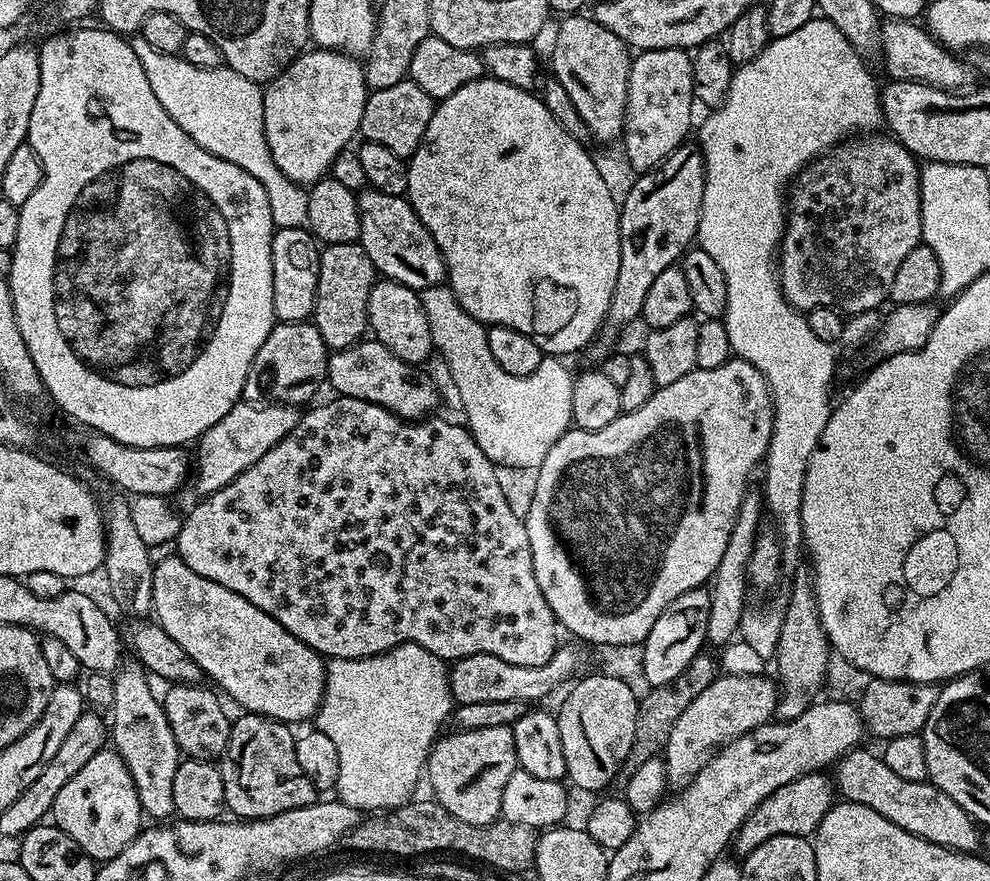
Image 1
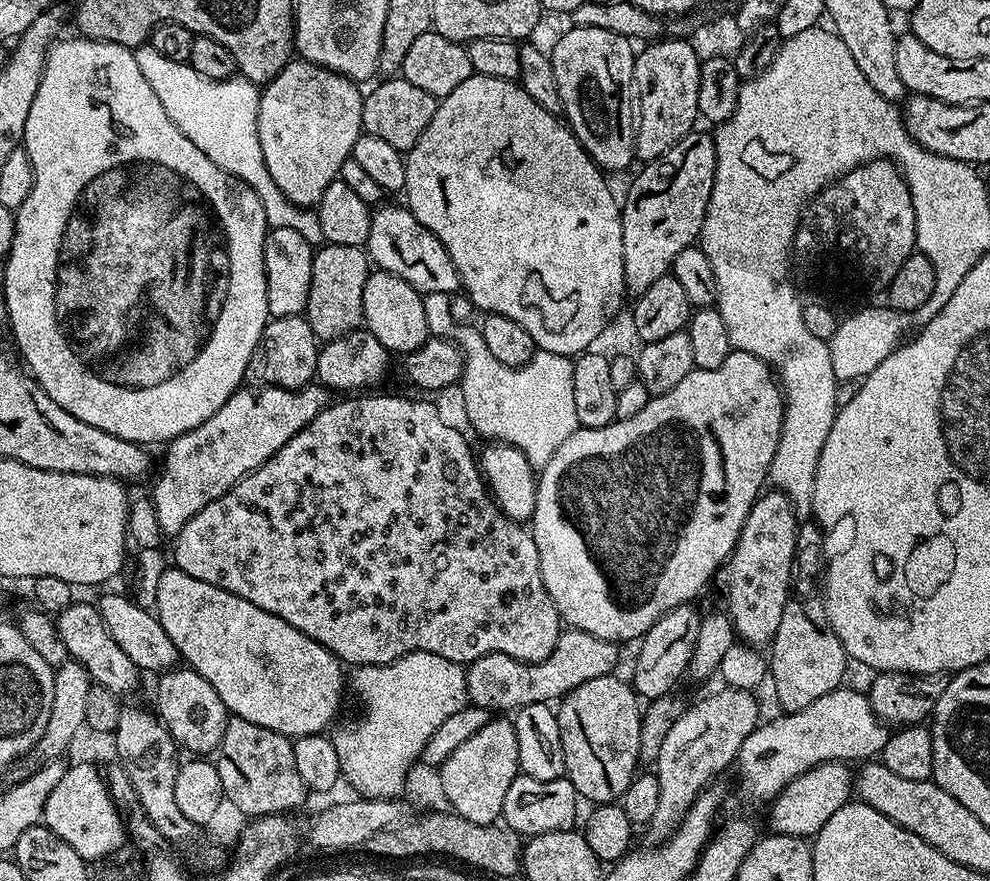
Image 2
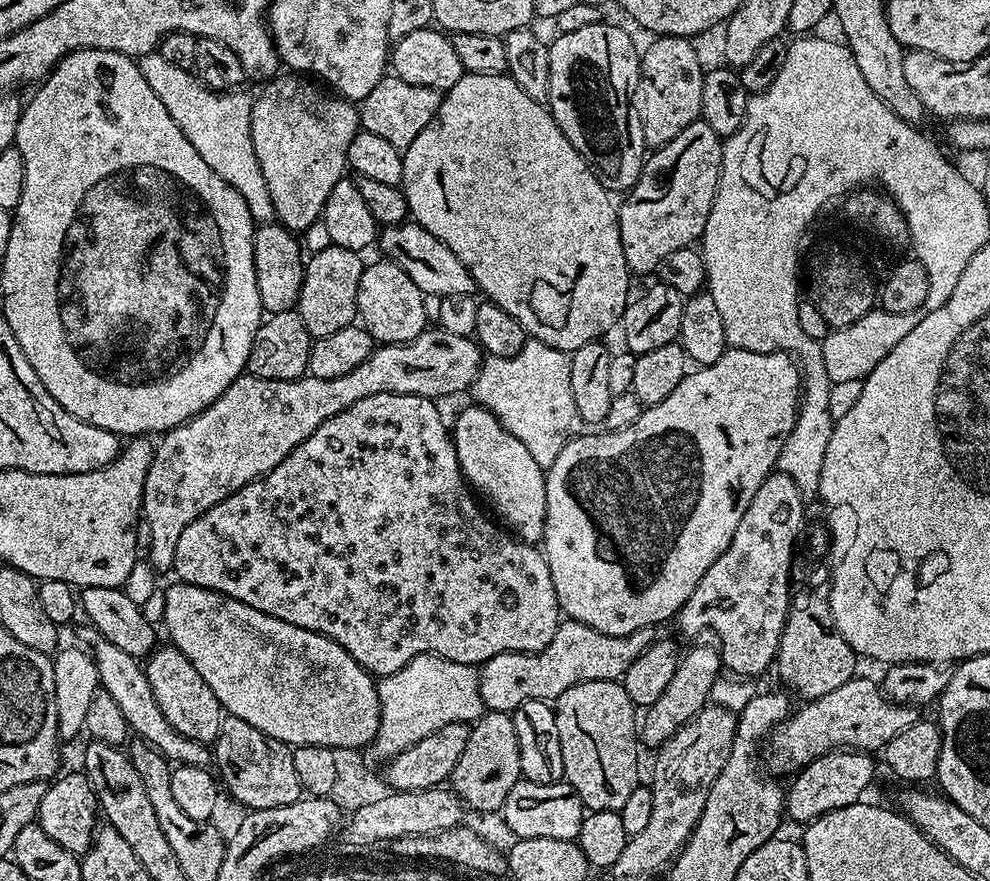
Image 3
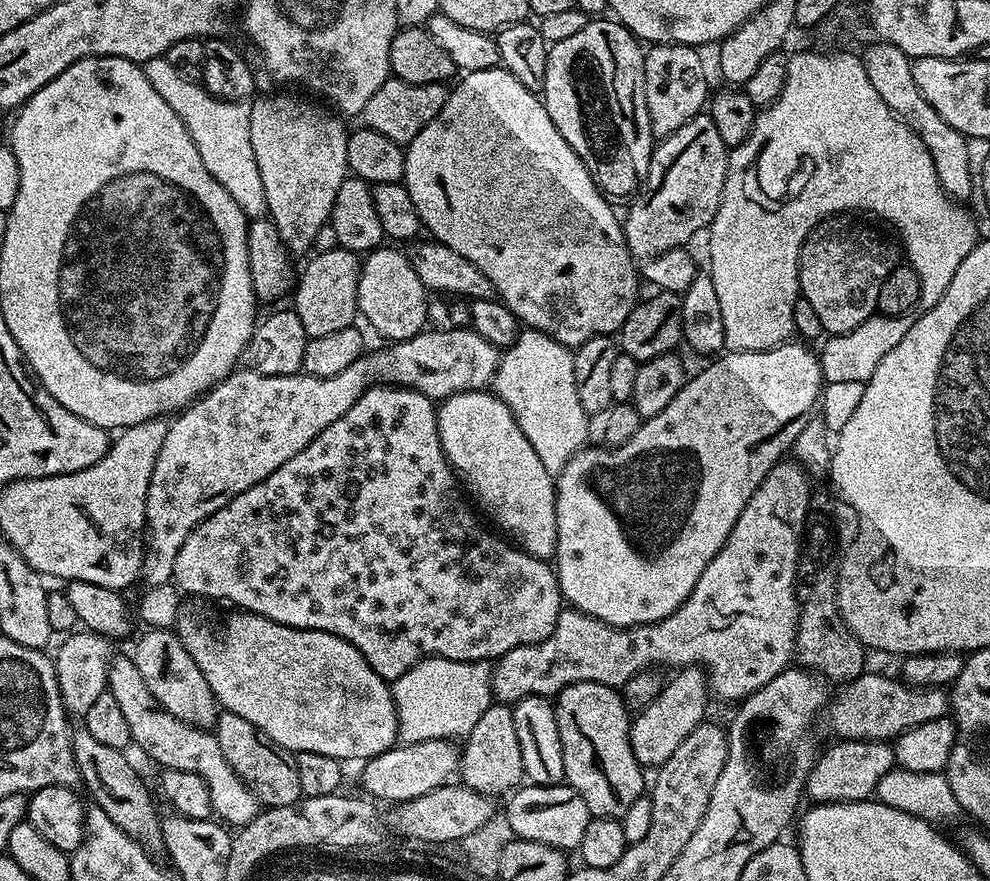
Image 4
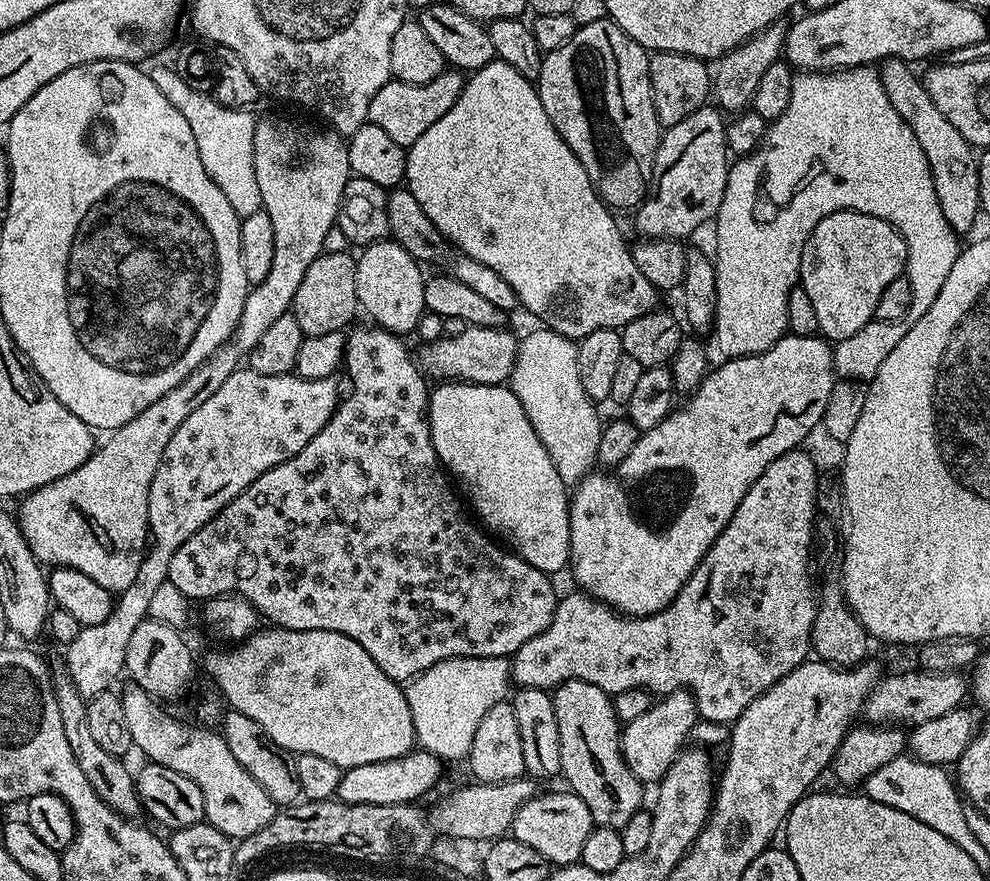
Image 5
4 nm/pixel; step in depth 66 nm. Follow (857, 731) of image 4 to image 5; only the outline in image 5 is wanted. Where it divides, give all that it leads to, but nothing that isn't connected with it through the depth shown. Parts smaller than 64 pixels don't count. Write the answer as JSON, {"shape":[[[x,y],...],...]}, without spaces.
{"shape":[[[915,671],[885,675],[872,687],[862,709],[863,719],[868,719],[865,721],[869,725],[915,726],[942,718],[942,714],[950,714],[950,710],[961,707],[969,699],[970,684],[961,673]]]}

